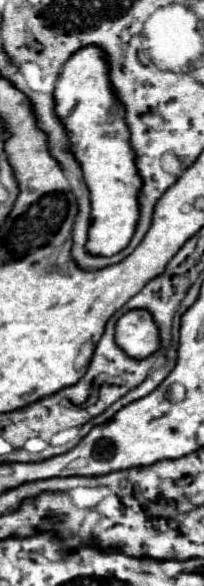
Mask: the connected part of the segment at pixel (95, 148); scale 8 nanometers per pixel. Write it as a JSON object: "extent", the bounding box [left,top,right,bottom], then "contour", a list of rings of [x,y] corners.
{"extent":[55,46,143,256],"contour":[[[83,46],[77,50],[61,70],[55,86],[55,112],[69,130],[73,152],[83,168],[85,182],[91,192],[91,228],[87,250],[91,254],[111,256],[123,250],[141,216],[139,192],[143,178],[135,166],[129,126],[125,122],[125,106],[117,100],[111,86],[107,54],[101,46]]]}

